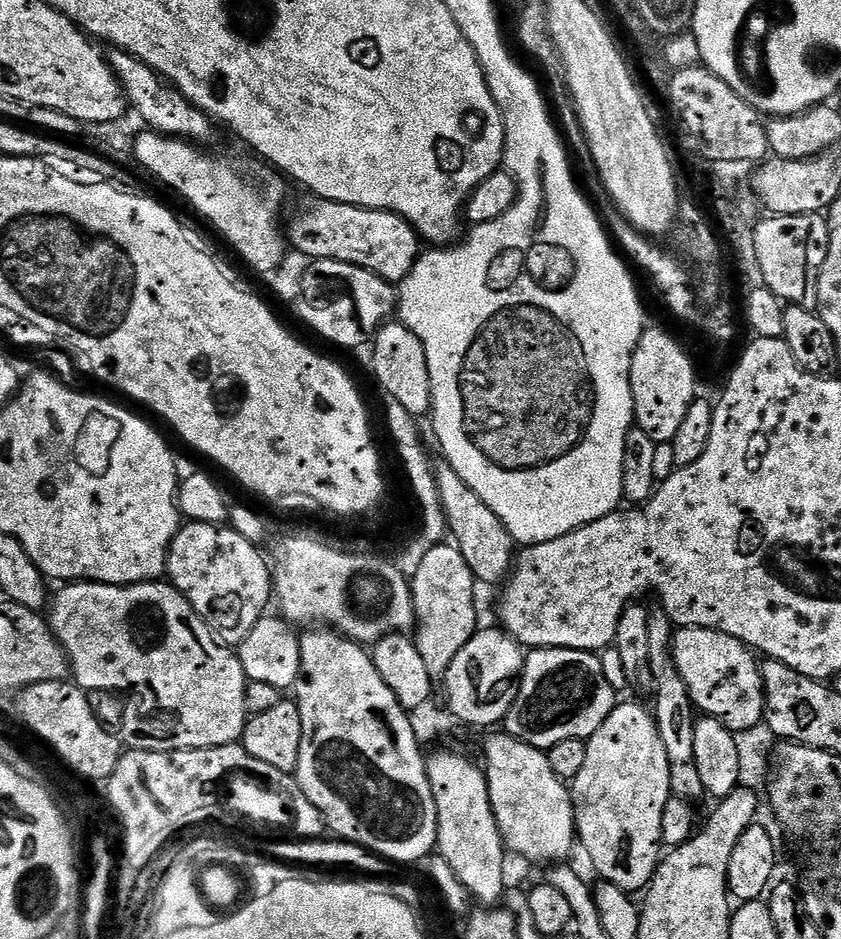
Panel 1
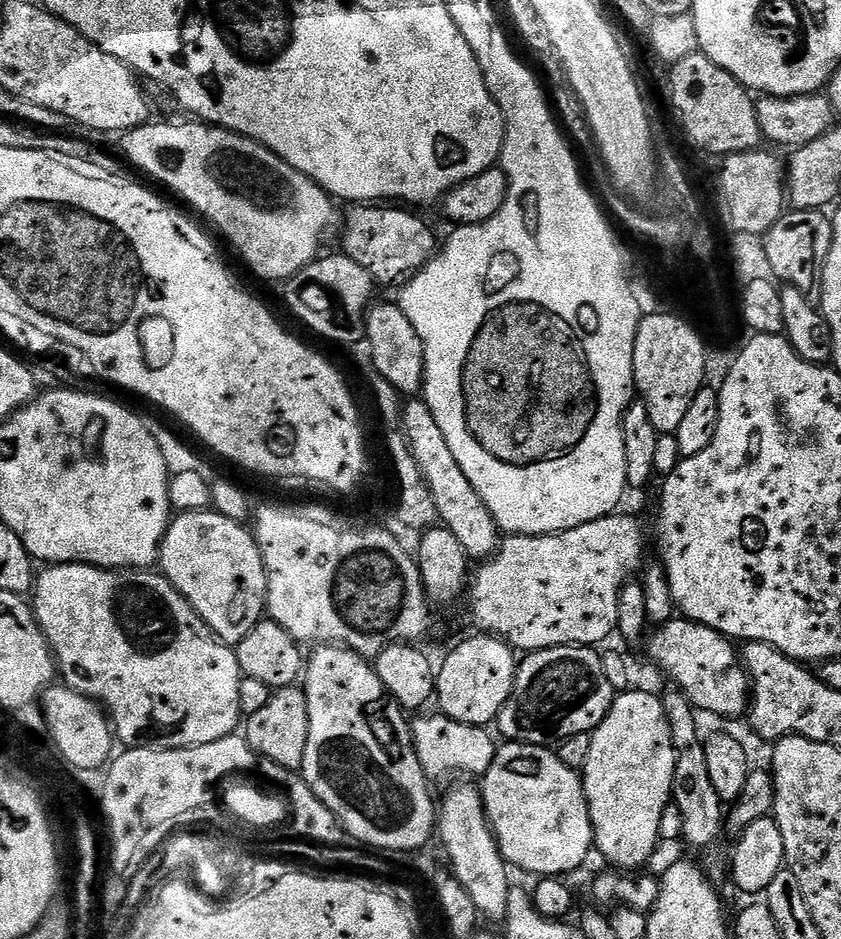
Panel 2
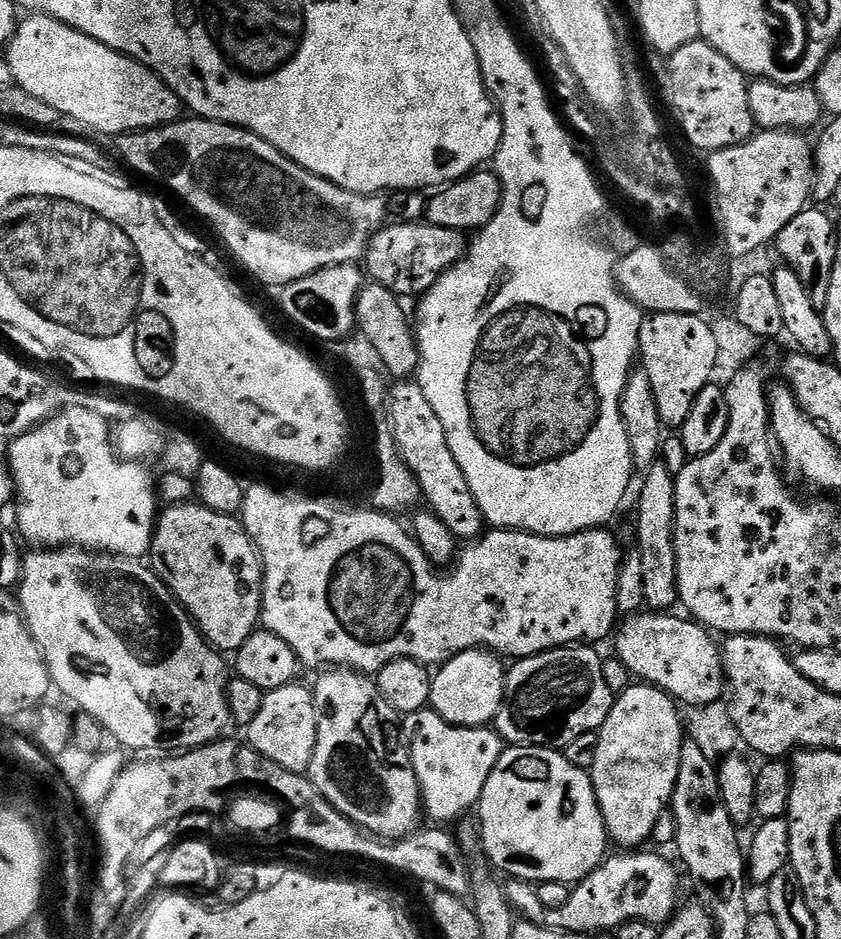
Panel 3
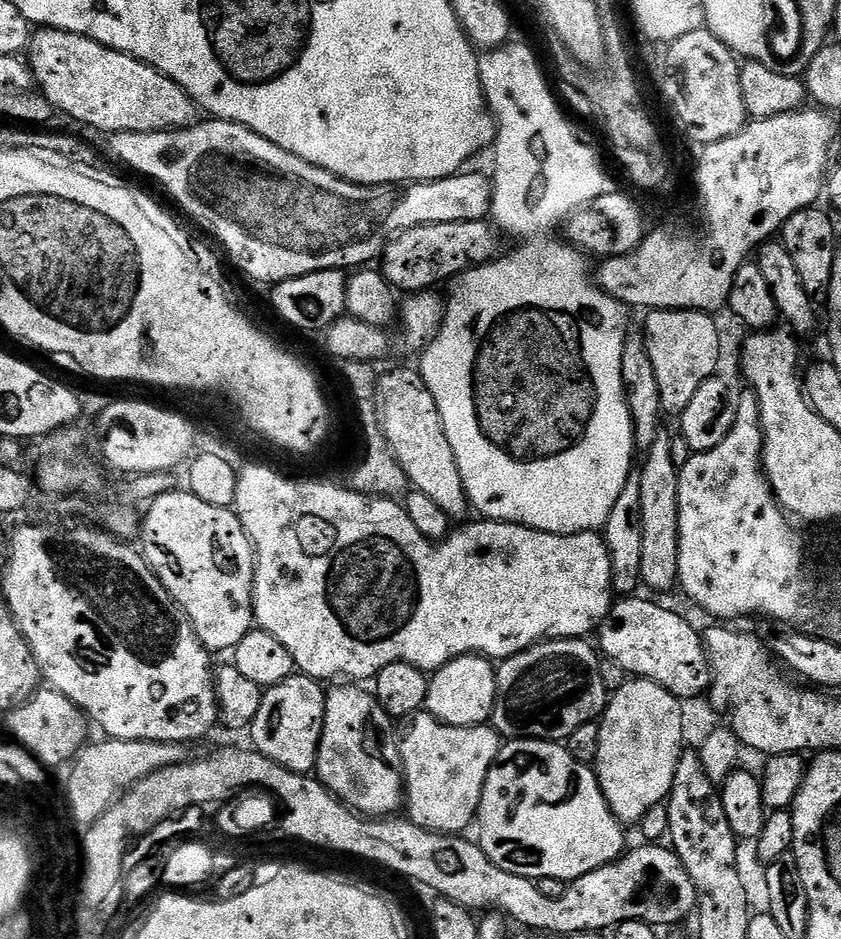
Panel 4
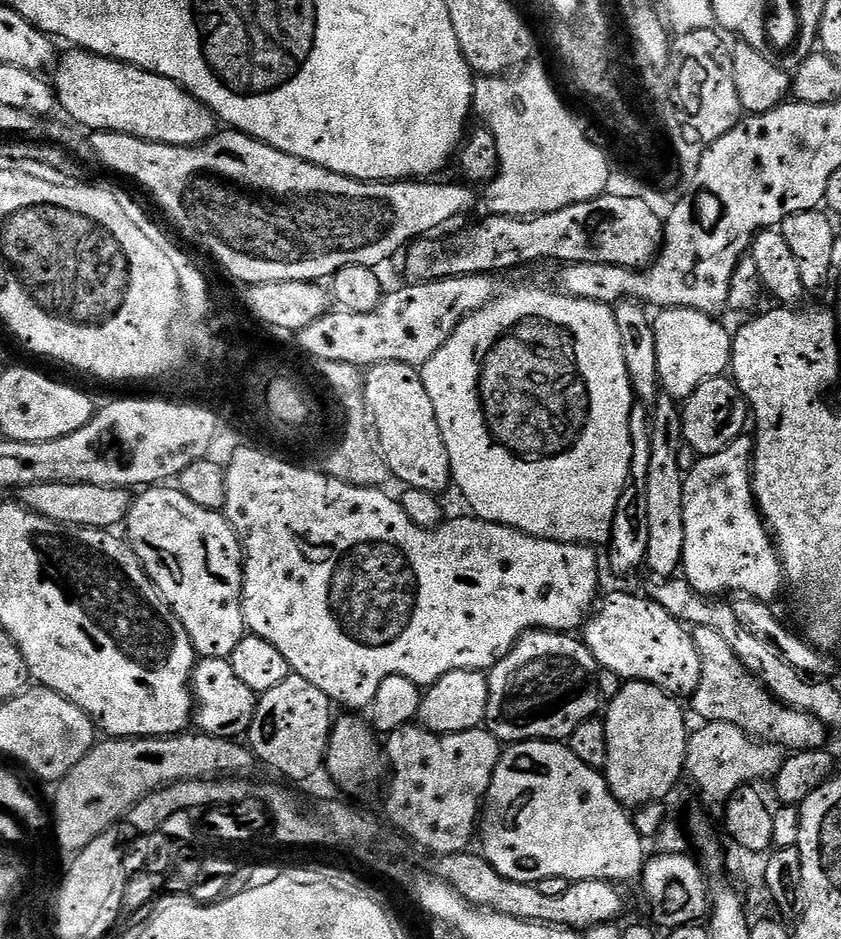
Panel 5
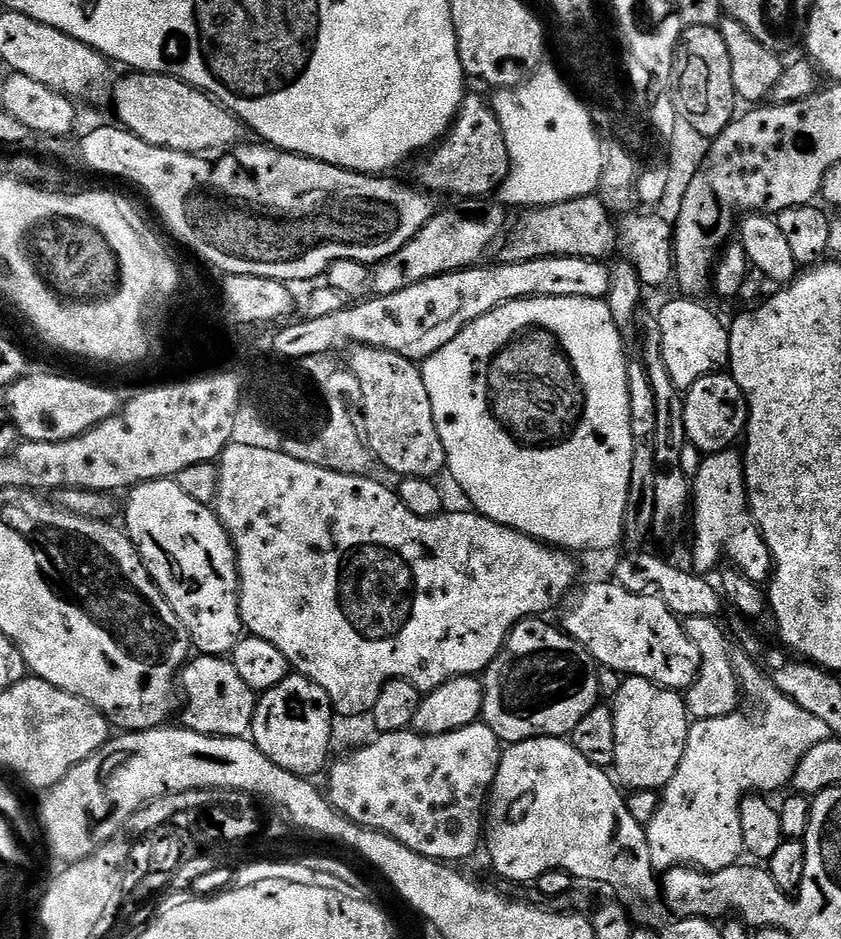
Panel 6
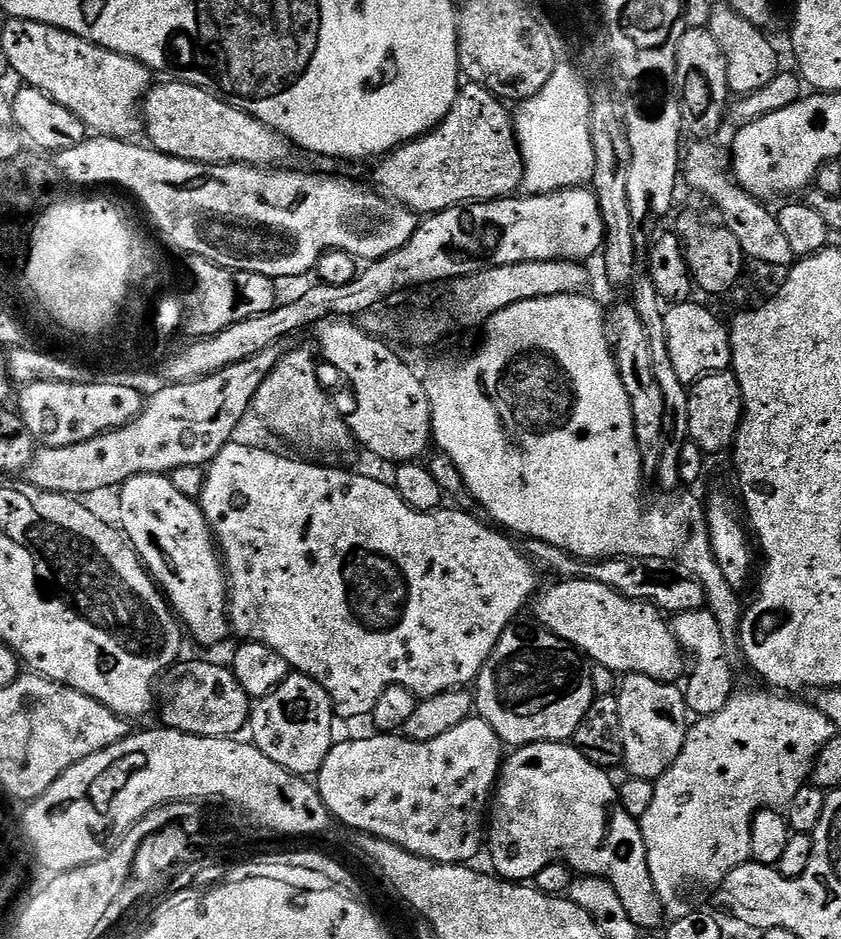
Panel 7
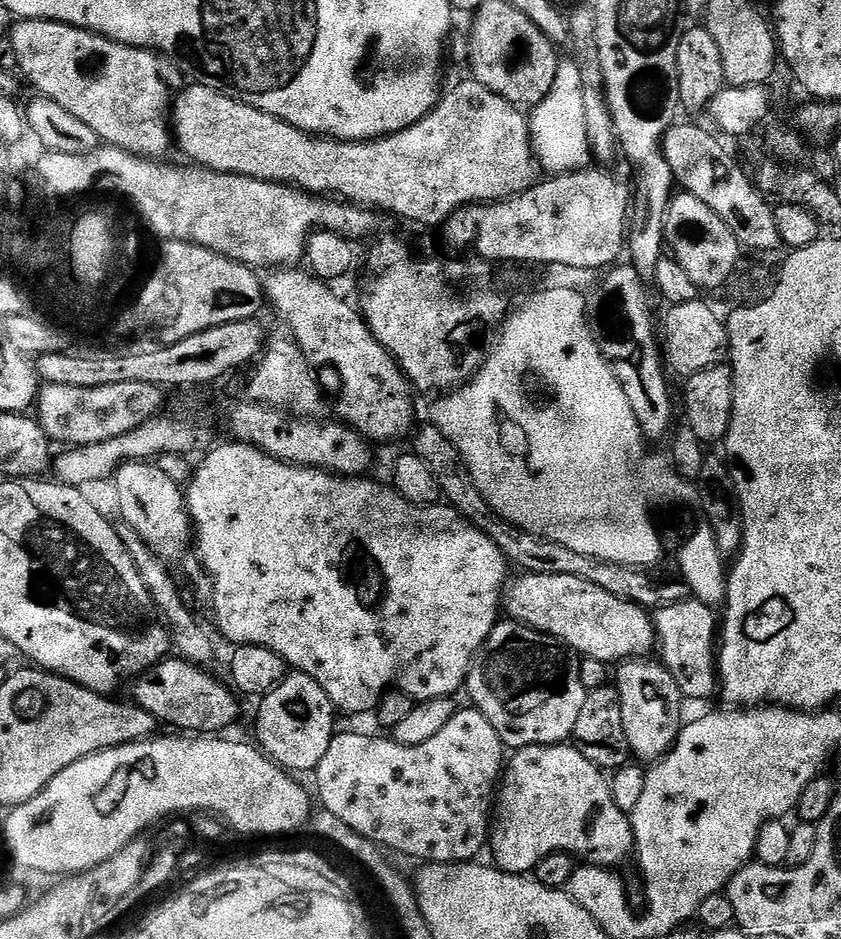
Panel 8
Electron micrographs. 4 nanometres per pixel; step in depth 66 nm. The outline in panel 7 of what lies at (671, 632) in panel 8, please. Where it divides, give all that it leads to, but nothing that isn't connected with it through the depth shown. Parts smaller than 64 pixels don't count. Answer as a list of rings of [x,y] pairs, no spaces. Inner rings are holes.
[[[707,607],[689,612],[678,612],[671,617],[672,633],[678,638],[680,647],[689,657],[696,659],[696,665],[691,665],[690,675],[687,677],[688,685],[683,685],[684,700],[688,704],[689,713],[697,717],[713,716],[732,696],[733,665],[729,664],[724,651],[722,630],[718,630],[718,622],[712,617]],[[692,672],[692,677],[691,676]]]

